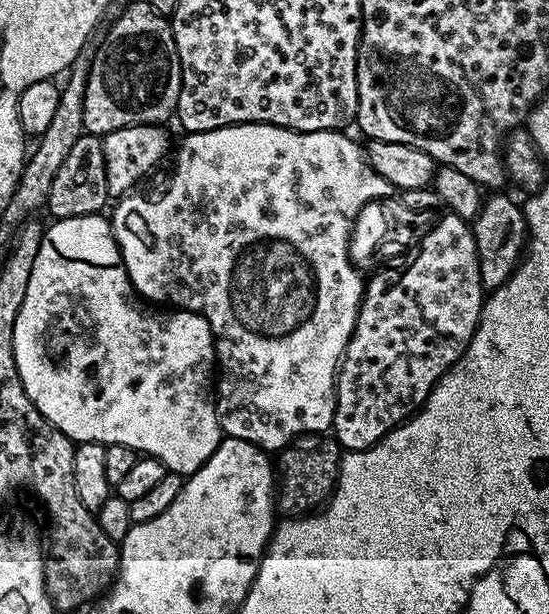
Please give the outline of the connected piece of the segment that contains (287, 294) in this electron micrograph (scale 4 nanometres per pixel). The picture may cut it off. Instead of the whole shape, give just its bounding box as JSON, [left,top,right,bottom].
[111,123,391,453]

